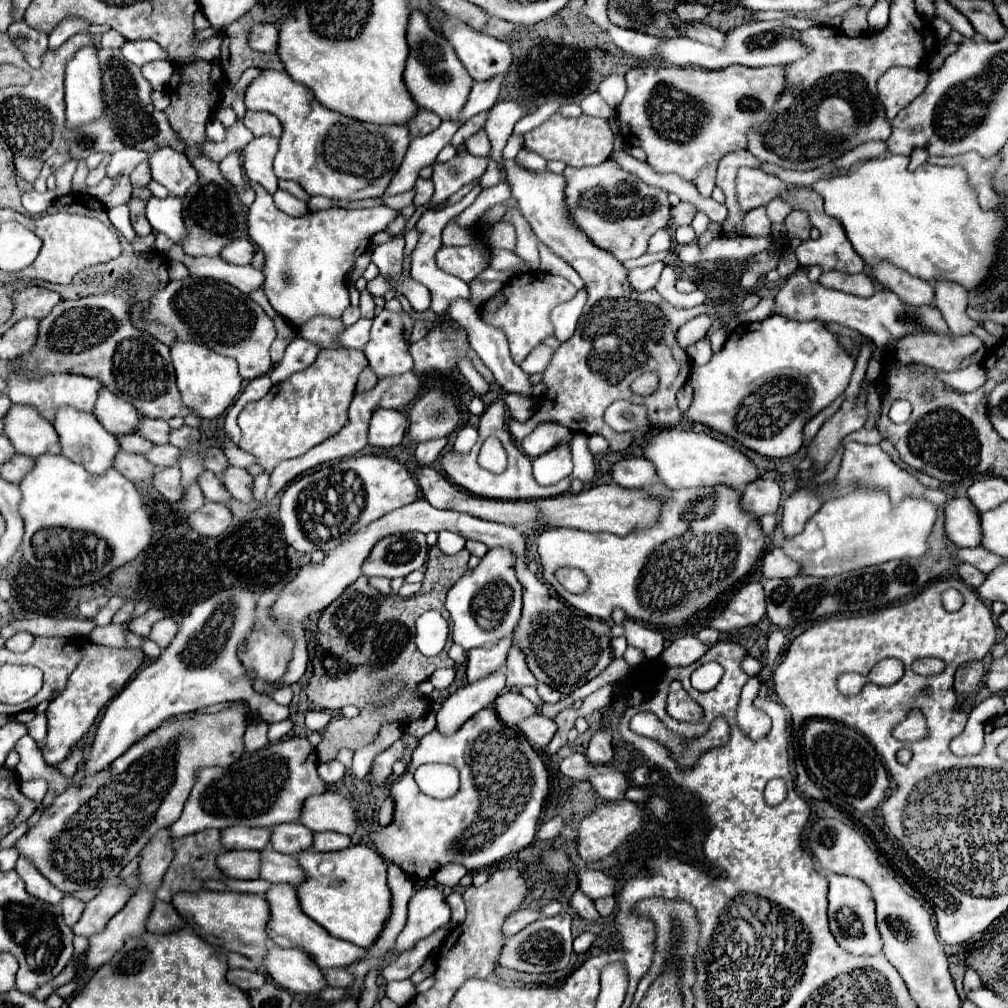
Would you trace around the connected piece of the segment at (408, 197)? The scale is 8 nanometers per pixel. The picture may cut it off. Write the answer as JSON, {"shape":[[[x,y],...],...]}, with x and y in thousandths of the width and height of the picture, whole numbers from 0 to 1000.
{"shape":[[[411,187],[405,188],[405,190],[401,190],[401,192],[387,194],[387,196],[381,194],[381,202],[383,202],[383,204],[389,204],[389,206],[393,206],[393,208],[399,208],[401,204],[409,202],[409,196],[411,196]]]}

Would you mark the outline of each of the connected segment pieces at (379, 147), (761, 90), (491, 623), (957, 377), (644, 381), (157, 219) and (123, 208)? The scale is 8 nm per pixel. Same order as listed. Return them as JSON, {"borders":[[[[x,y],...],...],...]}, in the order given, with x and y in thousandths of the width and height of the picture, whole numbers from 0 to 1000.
{"borders":[[[[262,69],[244,89],[246,109],[264,109],[280,121],[278,149],[272,157],[272,171],[278,179],[292,179],[308,194],[335,198],[359,198],[379,194],[383,181],[399,163],[407,143],[403,125],[375,125],[345,117],[321,107],[312,93],[292,81],[284,71]]],[[[728,63],[718,69],[685,65],[627,67],[623,69],[621,95],[613,105],[617,135],[625,145],[633,145],[641,151],[641,161],[651,171],[667,171],[688,183],[696,167],[706,161],[712,163],[722,151],[740,147],[742,131],[764,115],[778,91],[778,81],[778,65],[742,67]]],[[[488,544],[484,550],[476,556],[476,560],[470,563],[470,567],[462,567],[450,583],[446,583],[444,593],[440,603],[446,607],[448,613],[448,633],[452,639],[456,639],[460,645],[476,643],[476,641],[490,641],[494,635],[506,631],[516,615],[516,605],[518,605],[518,581],[510,569],[510,552],[502,544]]],[[[964,361],[956,367],[948,367],[948,369],[931,369],[929,375],[950,389],[966,389],[976,383],[978,367],[972,361]]],[[[637,371],[637,375],[629,377],[631,391],[645,391],[649,389],[649,383],[653,383],[653,375],[649,375],[649,371]]],[[[167,194],[167,196],[149,196],[145,204],[147,220],[153,228],[165,232],[173,242],[181,240],[185,232],[181,224],[181,198]]],[[[119,202],[119,204],[109,206],[106,212],[113,226],[115,226],[119,232],[123,232],[127,240],[131,240],[131,238],[135,236],[135,230],[133,230],[131,220],[129,220],[127,202]]]]}

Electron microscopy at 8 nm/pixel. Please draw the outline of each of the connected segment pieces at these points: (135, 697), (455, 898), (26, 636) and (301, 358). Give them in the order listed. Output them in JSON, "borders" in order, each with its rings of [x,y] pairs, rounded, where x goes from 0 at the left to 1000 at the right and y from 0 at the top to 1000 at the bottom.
{"borders":[[[[220,585],[212,593],[194,599],[179,619],[173,637],[159,649],[159,653],[141,663],[135,673],[127,677],[121,687],[107,698],[95,722],[87,752],[71,772],[63,772],[63,768],[56,760],[48,760],[34,732],[28,728],[14,738],[14,744],[20,748],[20,756],[16,760],[18,772],[22,776],[38,772],[46,774],[48,786],[58,790],[63,784],[75,780],[81,772],[97,768],[99,764],[109,760],[133,736],[155,724],[169,710],[194,706],[216,696],[248,696],[254,687],[242,661],[234,653],[234,643],[236,637],[240,637],[240,633],[244,633],[244,629],[248,627],[248,621],[252,621],[252,603],[254,593],[250,587],[244,585]]],[[[454,883],[446,885],[444,887],[444,897],[448,901],[448,915],[450,917],[458,917],[458,911],[460,911],[460,893],[458,893],[458,887]]],[[[18,627],[10,635],[6,635],[6,643],[12,647],[26,647],[32,641],[34,631],[30,627]]],[[[302,335],[290,337],[290,339],[286,341],[284,351],[282,351],[282,355],[278,357],[278,361],[274,361],[274,363],[270,365],[270,369],[268,369],[270,379],[276,381],[276,379],[284,377],[286,373],[290,373],[292,369],[298,369],[300,365],[306,365],[306,363],[312,359],[312,355],[315,353],[315,349],[317,349],[317,345],[312,343],[310,339],[302,337]]]]}

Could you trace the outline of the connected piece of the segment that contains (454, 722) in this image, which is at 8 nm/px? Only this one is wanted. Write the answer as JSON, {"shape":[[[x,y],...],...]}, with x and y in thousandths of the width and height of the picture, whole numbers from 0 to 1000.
{"shape":[[[486,669],[486,673],[478,673],[478,677],[470,677],[470,681],[452,685],[438,696],[438,702],[433,706],[433,724],[442,730],[450,728],[474,704],[490,698],[500,681],[500,669]]]}

